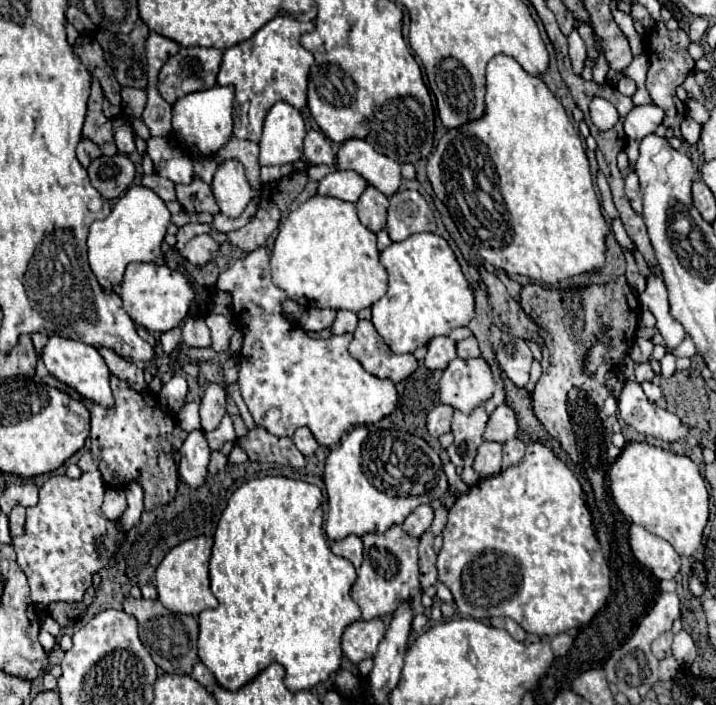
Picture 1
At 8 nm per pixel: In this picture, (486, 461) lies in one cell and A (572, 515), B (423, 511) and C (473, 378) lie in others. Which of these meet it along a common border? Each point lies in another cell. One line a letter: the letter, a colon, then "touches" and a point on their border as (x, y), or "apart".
A: touches (492, 475)
B: apart
C: apart

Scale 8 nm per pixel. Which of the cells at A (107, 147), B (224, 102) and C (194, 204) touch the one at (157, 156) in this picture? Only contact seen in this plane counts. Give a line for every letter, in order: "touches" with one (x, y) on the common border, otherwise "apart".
A: apart
B: touches (185, 151)
C: touches (185, 183)

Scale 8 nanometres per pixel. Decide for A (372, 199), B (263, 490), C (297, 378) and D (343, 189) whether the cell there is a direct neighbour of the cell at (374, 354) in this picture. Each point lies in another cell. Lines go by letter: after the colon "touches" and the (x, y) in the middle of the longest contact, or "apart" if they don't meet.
A: apart
B: apart
C: touches (362, 365)
D: apart

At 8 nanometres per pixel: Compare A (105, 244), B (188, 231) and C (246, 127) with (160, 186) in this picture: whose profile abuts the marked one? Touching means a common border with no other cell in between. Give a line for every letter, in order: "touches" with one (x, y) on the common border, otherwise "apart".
A: touches (152, 191)
B: apart
C: apart

